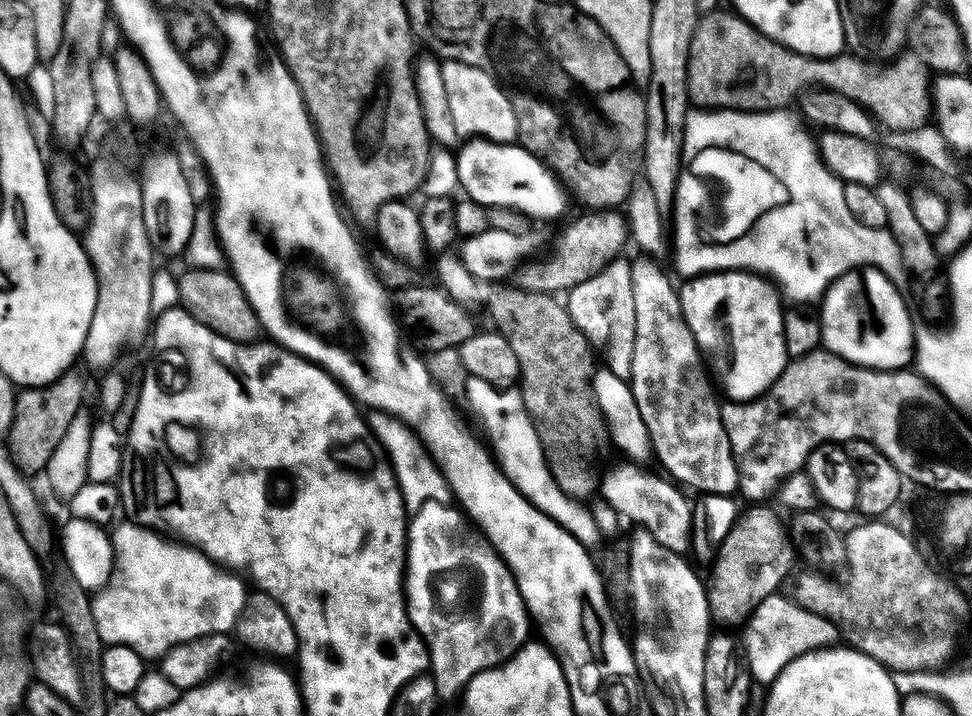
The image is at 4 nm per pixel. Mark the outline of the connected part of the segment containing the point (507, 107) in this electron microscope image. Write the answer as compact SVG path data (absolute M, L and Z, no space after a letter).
M445 63L442 78L446 82L446 98L450 98L450 114L454 114L454 126L458 126L461 138L479 138L509 146L520 140L521 117L516 115L516 104L508 101L496 77L474 66Z

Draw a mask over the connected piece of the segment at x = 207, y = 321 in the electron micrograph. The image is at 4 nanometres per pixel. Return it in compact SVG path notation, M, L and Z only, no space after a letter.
M198 268L188 270L180 280L180 300L185 312L189 312L195 320L202 322L202 326L214 330L214 334L230 342L254 344L261 339L262 329L258 314L254 306L250 306L250 298L246 298L242 286L231 271Z

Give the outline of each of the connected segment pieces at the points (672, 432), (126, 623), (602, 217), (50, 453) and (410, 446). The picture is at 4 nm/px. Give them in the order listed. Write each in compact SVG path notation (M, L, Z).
M640 258L632 269L638 302L638 346L630 381L632 393L642 410L646 430L650 430L658 460L660 456L673 476L671 479L685 489L693 488L709 497L732 498L735 492L741 491L742 475L722 422L722 400L684 317L677 285L672 285L671 278L656 264L659 263Z
M117 523L114 528L118 560L121 571L124 570L120 588L97 595L94 600L93 614L105 645L129 648L146 662L156 662L186 642L194 642L204 636L227 636L239 629L240 620L250 603L250 591L236 577L239 575L235 571L221 566L193 545L177 542L167 535L145 528L143 524L125 523Z
M618 212L590 214L570 225L552 244L552 249L541 260L529 259L520 265L514 276L515 287L521 292L533 292L543 296L567 294L572 289L590 282L613 261L621 257L621 252L630 238L630 228L625 217Z
M68 372L57 375L52 383L45 383L43 388L29 388L21 391L16 398L16 418L12 427L10 437L10 447L14 462L23 470L24 475L29 478L36 478L36 475L47 473L54 458L58 446L62 446L63 439L66 438L67 431L73 425L74 420L82 416L80 407L84 404L84 399L88 396L88 380L80 372Z
M372 412L370 427L387 459L392 461L392 469L396 471L396 480L400 483L400 493L404 496L404 506L409 513L420 512L432 500L439 504L453 503L452 487L448 485L446 478L425 450L424 443L416 437L411 428L396 417L387 416L385 412Z

